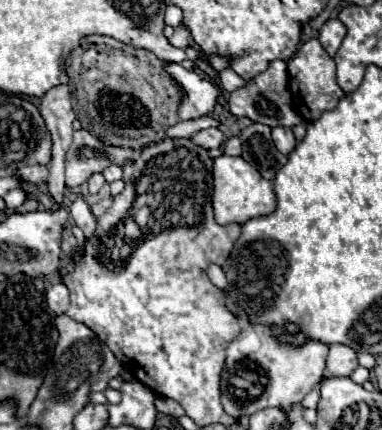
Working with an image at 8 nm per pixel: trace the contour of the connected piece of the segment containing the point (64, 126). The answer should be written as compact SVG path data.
M57 85L49 89L41 97L39 111L47 123L47 131L51 131L51 163L49 163L49 179L47 189L51 197L63 205L65 199L65 155L73 143L73 107L71 93L67 85Z

